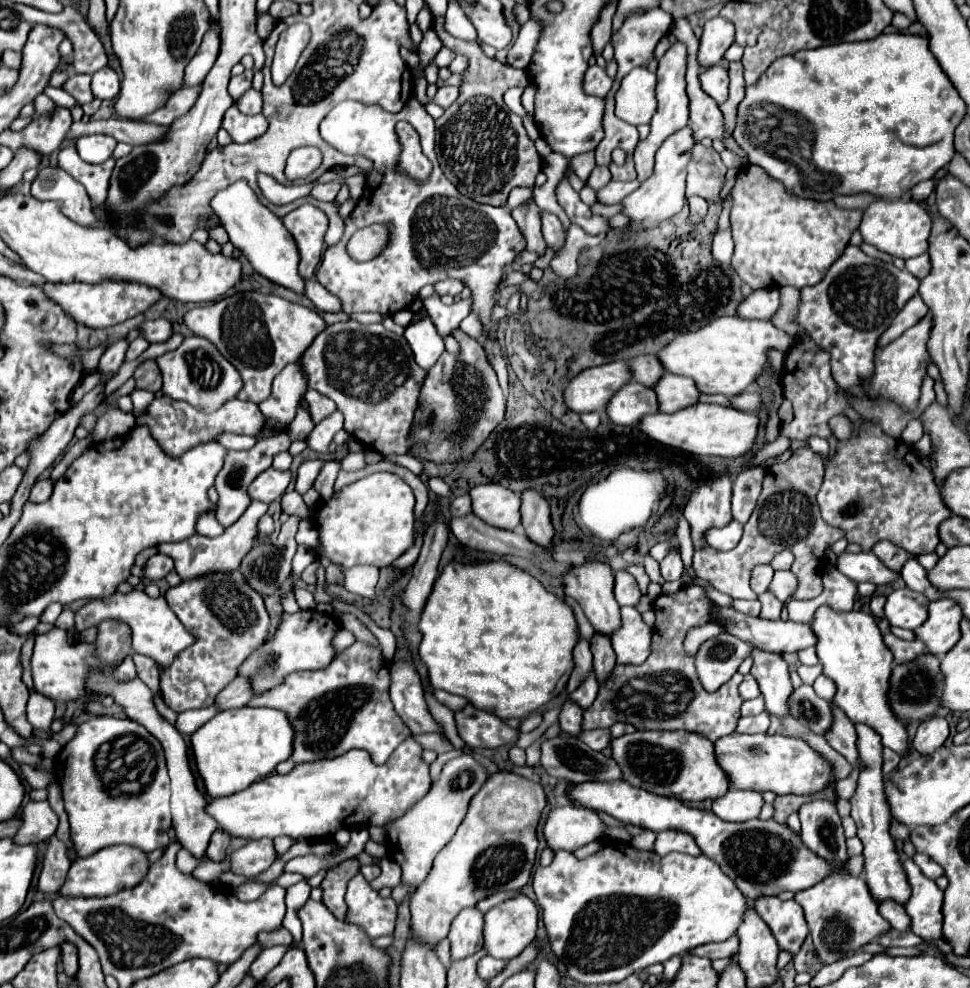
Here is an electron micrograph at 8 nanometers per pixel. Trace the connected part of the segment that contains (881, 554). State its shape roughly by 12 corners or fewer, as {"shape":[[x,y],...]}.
{"shape":[[887,542],[871,548],[889,570],[899,572],[911,558],[907,550]]}

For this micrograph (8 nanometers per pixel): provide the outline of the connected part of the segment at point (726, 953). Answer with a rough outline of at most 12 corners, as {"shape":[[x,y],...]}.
{"shape":[[739,938],[697,946],[691,954],[715,960],[739,950]]}

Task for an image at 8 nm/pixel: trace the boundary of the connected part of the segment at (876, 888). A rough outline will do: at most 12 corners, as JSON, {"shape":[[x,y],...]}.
{"shape":[[855,724],[861,762],[851,818],[877,902],[911,896],[883,792],[883,744]]}

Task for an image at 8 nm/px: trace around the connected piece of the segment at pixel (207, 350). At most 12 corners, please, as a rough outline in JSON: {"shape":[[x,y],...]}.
{"shape":[[209,340],[155,358],[163,394],[207,412],[241,376]]}

